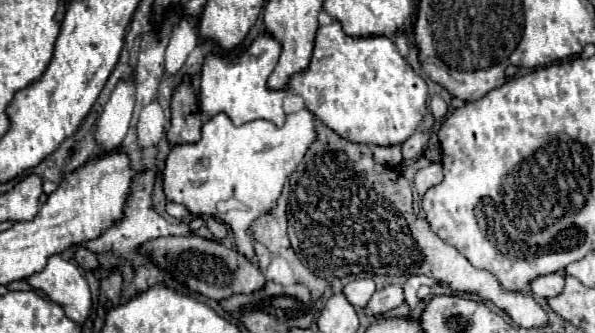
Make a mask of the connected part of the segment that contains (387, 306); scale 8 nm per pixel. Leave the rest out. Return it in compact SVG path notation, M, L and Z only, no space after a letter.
M399 284L393 286L385 286L383 290L377 290L371 300L365 306L365 314L367 316L381 316L393 308L397 308L399 304L403 304L403 288Z

